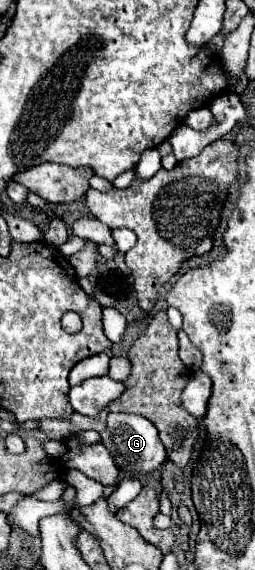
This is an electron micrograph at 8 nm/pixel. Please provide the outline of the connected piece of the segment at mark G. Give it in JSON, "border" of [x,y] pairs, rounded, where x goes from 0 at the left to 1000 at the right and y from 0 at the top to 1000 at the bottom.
{"border":[[[427,725],[420,728],[420,749],[396,760],[396,777],[443,795],[475,830],[490,837],[553,837],[584,826],[616,823],[647,805],[655,795],[639,788],[639,777],[624,770],[616,753],[600,742],[553,728],[498,728],[498,725]]]}

